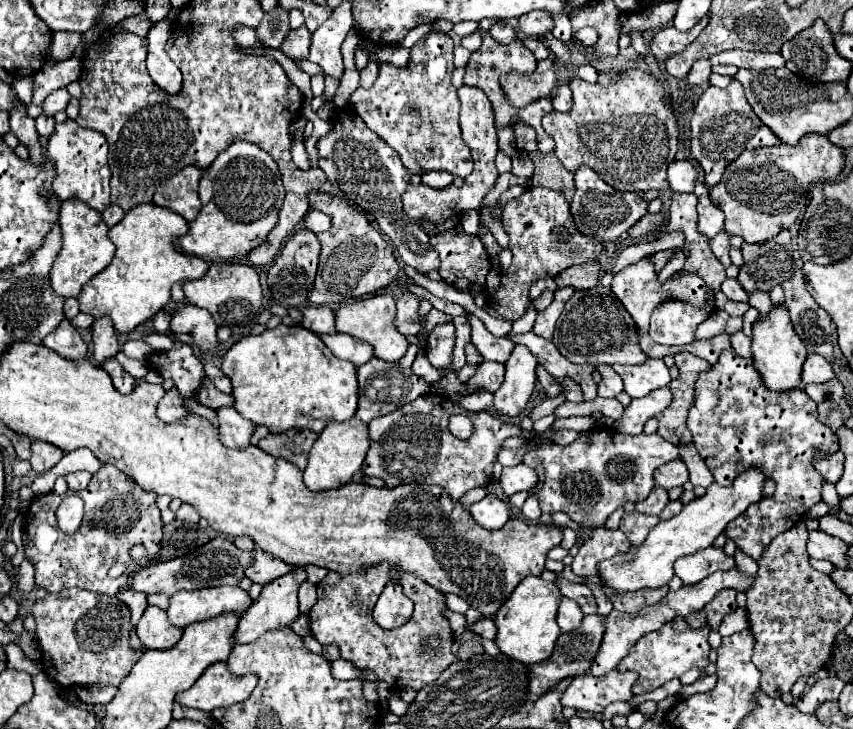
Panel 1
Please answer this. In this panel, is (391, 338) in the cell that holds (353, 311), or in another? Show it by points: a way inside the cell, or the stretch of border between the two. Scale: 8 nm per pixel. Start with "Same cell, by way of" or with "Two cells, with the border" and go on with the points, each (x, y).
Same cell, by way of (372, 324)

